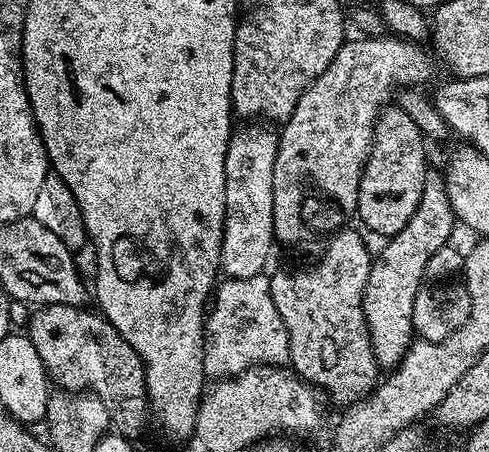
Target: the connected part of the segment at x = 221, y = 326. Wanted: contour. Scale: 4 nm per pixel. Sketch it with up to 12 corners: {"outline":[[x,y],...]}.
{"outline":[[232,277],[205,317],[204,374],[286,366],[271,277]]}

